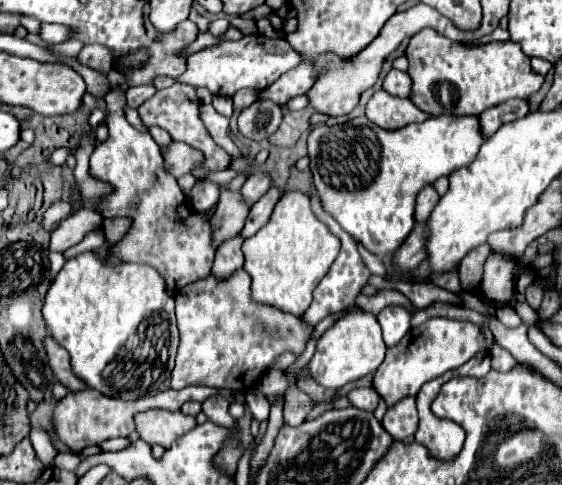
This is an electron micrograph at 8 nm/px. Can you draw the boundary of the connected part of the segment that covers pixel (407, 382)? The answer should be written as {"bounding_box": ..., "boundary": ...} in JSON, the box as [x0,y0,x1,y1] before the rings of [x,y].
{"bounding_box":[373,318,491,406],"boundary":[[[431,318],[421,326],[409,330],[405,338],[387,350],[387,356],[379,370],[375,372],[373,384],[385,398],[387,406],[395,404],[405,396],[415,396],[419,388],[447,370],[465,364],[475,352],[491,346],[491,330],[487,326],[477,326],[473,322],[457,322],[449,318]]]}

